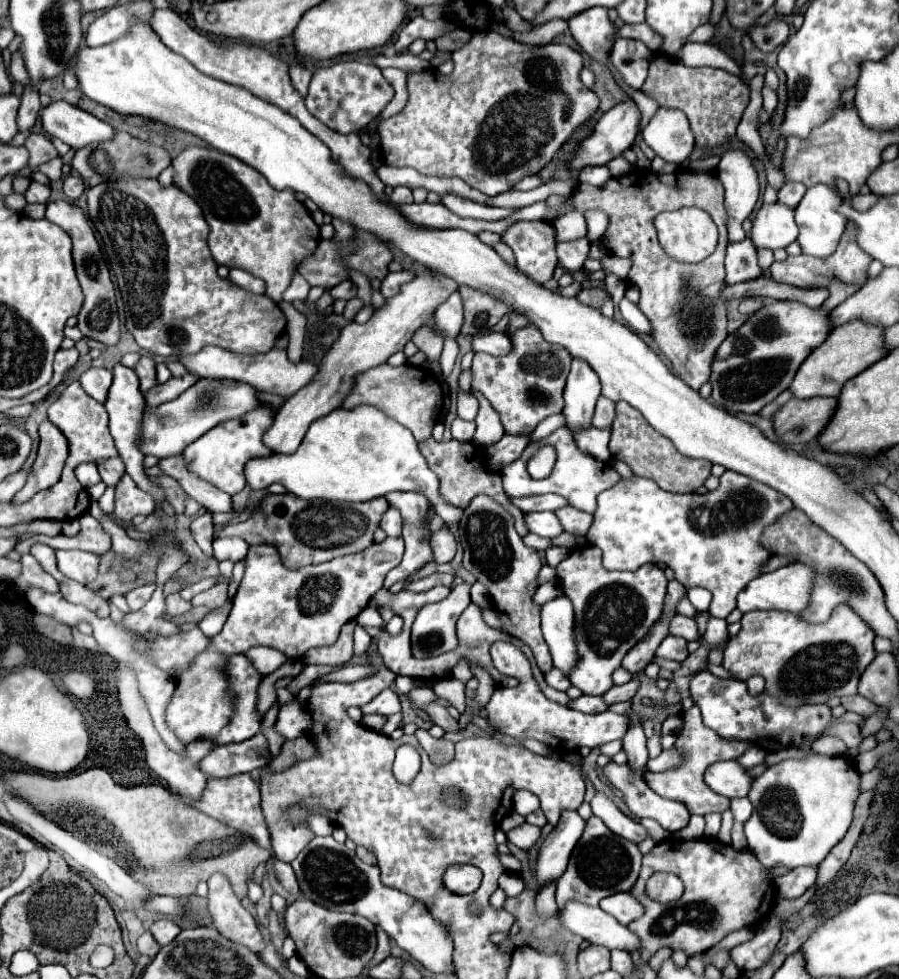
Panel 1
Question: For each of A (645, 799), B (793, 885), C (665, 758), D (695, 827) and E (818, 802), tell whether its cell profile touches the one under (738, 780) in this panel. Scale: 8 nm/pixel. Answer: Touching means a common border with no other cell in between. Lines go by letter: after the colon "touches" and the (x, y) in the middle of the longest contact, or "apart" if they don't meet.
A: apart
B: apart
C: apart
D: apart
E: touches (750, 787)

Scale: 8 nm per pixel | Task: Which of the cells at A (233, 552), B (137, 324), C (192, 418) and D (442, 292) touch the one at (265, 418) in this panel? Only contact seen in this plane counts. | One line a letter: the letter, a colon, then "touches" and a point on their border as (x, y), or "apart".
A: apart
B: apart
C: touches (219, 424)
D: touches (265, 432)

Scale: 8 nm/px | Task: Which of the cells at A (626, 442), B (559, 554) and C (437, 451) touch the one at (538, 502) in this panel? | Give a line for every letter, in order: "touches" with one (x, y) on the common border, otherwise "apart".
A: apart
B: apart
C: touches (516, 506)

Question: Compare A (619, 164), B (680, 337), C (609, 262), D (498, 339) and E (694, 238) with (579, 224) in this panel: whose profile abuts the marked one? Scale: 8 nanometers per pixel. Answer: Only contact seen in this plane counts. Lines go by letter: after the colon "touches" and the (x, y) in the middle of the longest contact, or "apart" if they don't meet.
A: apart
B: touches (576, 210)
C: apart
D: apart
E: apart

